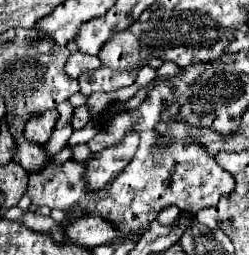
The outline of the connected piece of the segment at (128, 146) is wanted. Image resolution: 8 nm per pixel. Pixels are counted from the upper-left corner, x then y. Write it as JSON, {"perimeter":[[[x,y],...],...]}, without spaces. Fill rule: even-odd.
{"perimeter":[[[133,130],[133,132],[125,134],[125,138],[119,144],[109,146],[109,148],[101,150],[99,154],[91,154],[87,144],[75,146],[73,148],[73,160],[85,164],[87,190],[105,188],[133,158],[133,154],[137,152],[139,140],[139,134]]]}

